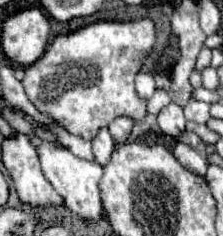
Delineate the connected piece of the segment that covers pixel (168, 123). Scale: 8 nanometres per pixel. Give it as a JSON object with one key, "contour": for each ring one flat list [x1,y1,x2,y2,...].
{"contour":[[168,104,158,114,158,126,162,128,164,134,170,134,174,138,178,138,184,132,184,124,186,124,186,120,184,120,182,108,176,104]]}

